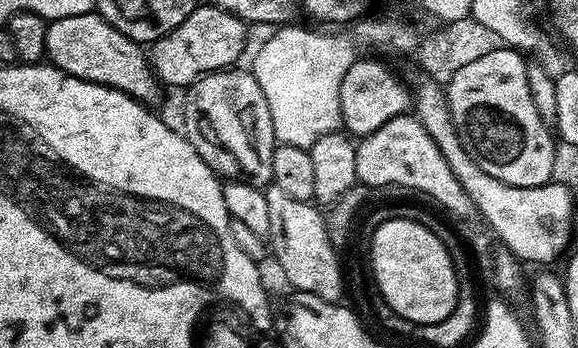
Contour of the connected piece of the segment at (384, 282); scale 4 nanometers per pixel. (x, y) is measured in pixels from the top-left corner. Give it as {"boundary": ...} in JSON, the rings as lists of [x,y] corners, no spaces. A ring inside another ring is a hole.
{"boundary":[[[389,219],[383,221],[375,233],[370,234],[369,241],[371,241],[369,273],[370,276],[375,276],[374,288],[398,316],[411,320],[418,327],[432,325],[451,314],[459,294],[457,275],[449,251],[445,251],[441,239],[437,239],[437,235],[429,231],[429,227],[409,219]]]}

